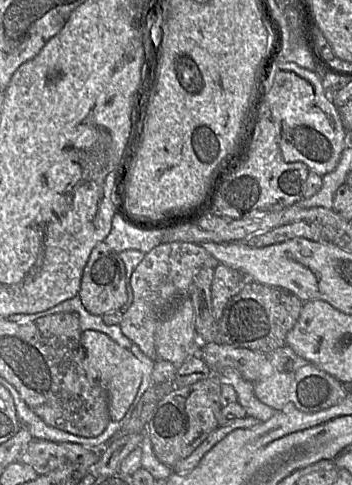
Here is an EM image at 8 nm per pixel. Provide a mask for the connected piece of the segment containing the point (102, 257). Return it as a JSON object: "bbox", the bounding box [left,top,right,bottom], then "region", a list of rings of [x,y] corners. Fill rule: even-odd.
{"bbox":[80,242,127,316],"region":[[[99,242],[92,250],[84,267],[80,290],[80,298],[84,308],[92,315],[103,316],[120,310],[127,302],[126,269],[119,255],[104,242]]]}

